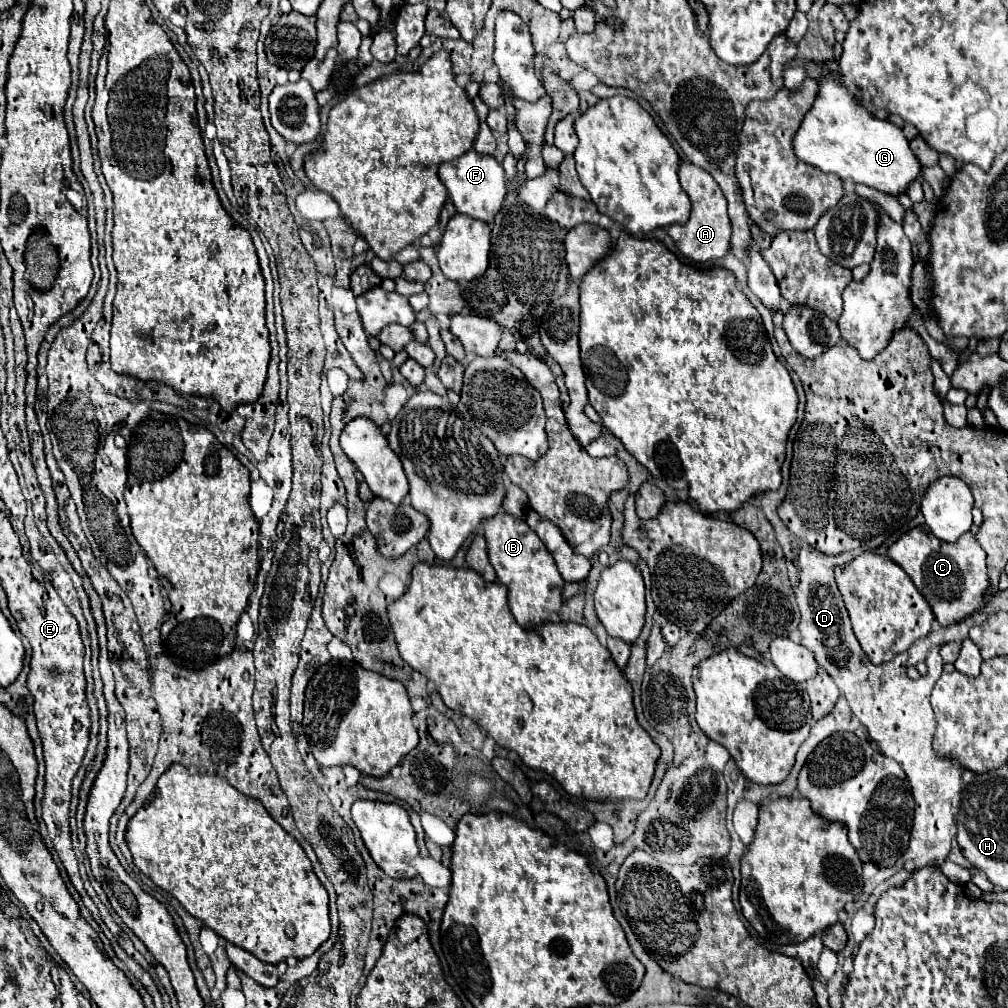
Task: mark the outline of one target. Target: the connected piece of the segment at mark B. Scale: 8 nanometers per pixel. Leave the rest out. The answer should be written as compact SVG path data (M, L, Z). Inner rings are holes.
M498 511L494 517L486 517L482 521L482 529L488 543L490 563L496 569L498 581L508 587L508 605L516 621L520 625L540 625L556 617L562 607L564 579L560 577L552 555L548 549L544 549L544 543L538 539L538 535L528 529L524 519L506 511Z

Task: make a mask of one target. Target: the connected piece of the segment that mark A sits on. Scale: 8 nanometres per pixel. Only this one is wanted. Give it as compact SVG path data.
M684 161L680 165L678 175L680 175L680 183L682 183L684 191L688 193L688 197L692 201L692 213L684 225L670 225L670 229L668 229L670 237L674 239L676 247L696 263L724 257L730 249L730 219L728 219L726 201L724 201L724 195L720 193L720 187L716 185L716 181L712 179L710 173L706 173L704 169L692 165L688 161Z

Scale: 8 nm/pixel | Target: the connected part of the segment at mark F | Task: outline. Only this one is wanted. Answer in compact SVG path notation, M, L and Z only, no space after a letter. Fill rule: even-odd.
M470 149L468 153L448 161L448 163L442 163L438 175L440 175L442 183L446 185L448 195L456 205L456 211L460 211L472 219L486 221L486 223L494 221L494 215L500 211L502 201L508 191L504 169L494 159L494 155L480 155L474 149Z

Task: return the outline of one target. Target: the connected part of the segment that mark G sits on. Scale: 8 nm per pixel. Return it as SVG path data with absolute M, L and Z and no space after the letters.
M832 77L820 83L820 93L814 107L806 113L796 137L796 157L824 173L834 173L840 179L852 179L888 195L902 195L910 183L922 177L922 165L910 149L902 129L890 121L874 119L844 87Z

